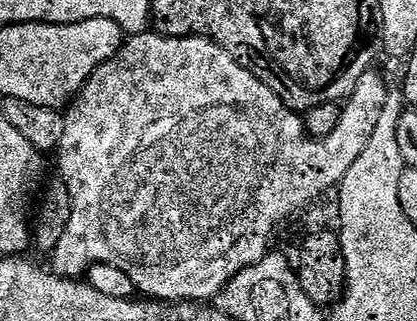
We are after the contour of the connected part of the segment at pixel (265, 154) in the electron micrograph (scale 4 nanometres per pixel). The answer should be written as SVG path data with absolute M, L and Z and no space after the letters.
M146 31L133 36L121 46L121 50L117 52L111 59L107 59L107 63L103 63L92 75L87 79L87 83L81 88L76 97L73 98L71 104L64 110L65 126L63 127L63 139L59 143L59 147L55 151L57 157L57 165L61 168L59 173L60 180L67 183L67 191L71 195L71 219L67 223L67 231L63 231L63 239L59 239L57 246L51 251L53 257L52 272L58 277L80 278L91 265L114 265L119 267L119 271L127 271L127 275L131 275L131 283L135 286L138 294L144 295L149 299L158 299L163 303L205 303L210 299L216 298L217 293L231 280L239 271L243 271L247 267L251 267L255 263L259 263L265 258L266 253L270 252L273 241L273 232L284 223L288 217L293 217L300 211L304 205L312 203L316 197L324 195L328 189L336 190L340 186L341 180L347 175L347 171L351 171L351 163L355 163L355 159L359 159L359 155L363 155L363 147L367 145L367 139L371 137L371 131L375 129L375 123L379 121L379 114L383 111L383 103L387 100L390 86L385 85L383 78L377 74L377 71L370 71L363 75L363 79L359 79L359 83L355 87L355 91L344 102L341 110L341 118L336 124L335 129L326 137L310 137L309 132L305 130L305 122L298 114L294 113L279 99L279 95L275 95L275 91L271 91L271 87L267 87L259 79L255 79L255 75L251 75L251 71L247 71L236 61L231 55L227 55L227 51L223 51L223 47L219 47L213 41L209 41L205 37L162 37L156 31Z

